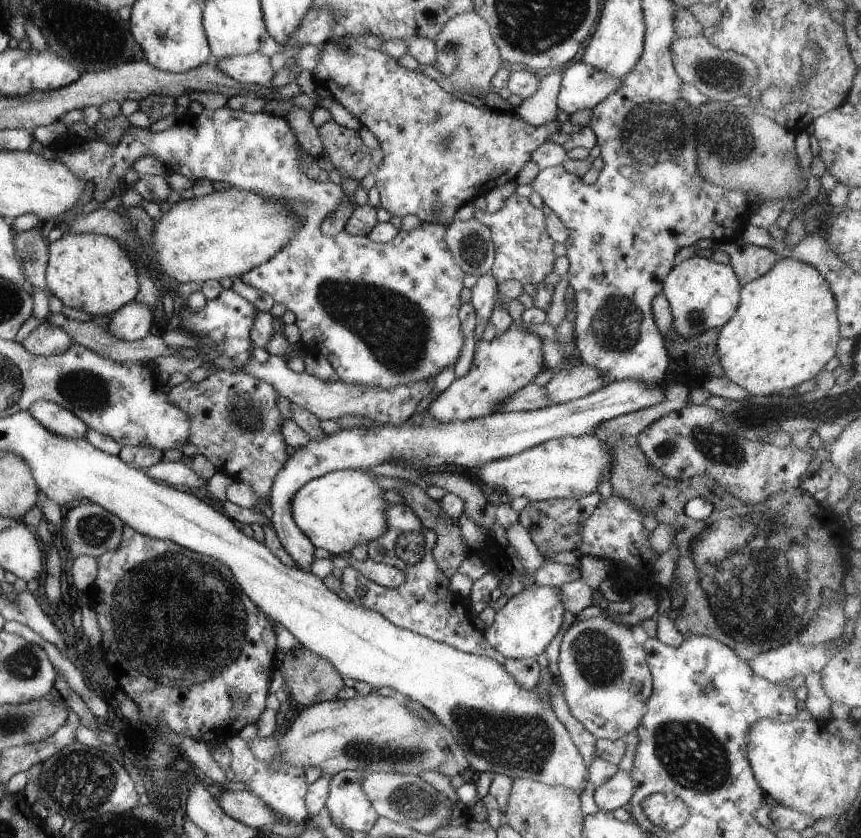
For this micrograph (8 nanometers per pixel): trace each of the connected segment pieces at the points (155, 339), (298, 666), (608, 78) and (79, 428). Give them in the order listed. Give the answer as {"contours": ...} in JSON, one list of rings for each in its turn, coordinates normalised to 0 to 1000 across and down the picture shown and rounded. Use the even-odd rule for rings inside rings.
{"contours":[[[[58,371],[53,382],[60,384],[63,390],[70,389],[74,396],[79,396],[86,409],[93,411],[93,413],[98,413],[98,415],[102,415],[102,418],[107,418],[107,420],[111,420],[111,422],[118,425],[118,427],[125,427],[125,430],[139,432],[139,434],[144,434],[144,432],[163,432],[170,434],[172,431],[184,425],[204,426],[213,418],[211,414],[204,415],[204,413],[195,413],[186,401],[180,401],[179,399],[174,399],[160,407],[135,406],[135,403],[130,403],[130,399],[125,399],[118,389],[114,389],[114,387],[110,387],[108,383],[92,384],[88,382],[79,382],[79,379],[71,374]]],[[[345,772],[334,777],[321,778],[319,800],[326,802],[337,833],[351,846],[391,833],[394,823],[401,820],[400,811],[388,794],[377,785],[365,780],[355,772]]],[[[669,73],[654,86],[647,123],[661,137],[685,131],[718,109],[725,97],[725,92],[707,89],[678,73]]],[[[42,477],[35,484],[34,492],[43,499],[44,504],[58,513],[65,516],[67,520],[79,520],[79,523],[98,523],[102,511],[100,506],[77,487],[71,487],[70,482],[60,477]]]]}

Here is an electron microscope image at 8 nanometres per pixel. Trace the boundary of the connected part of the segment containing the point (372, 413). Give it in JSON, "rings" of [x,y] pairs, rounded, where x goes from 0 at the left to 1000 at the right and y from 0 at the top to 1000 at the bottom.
{"rings":[[[323,424],[315,425],[307,434],[293,427],[279,439],[279,443],[317,462],[325,474],[333,475],[338,482],[355,487],[372,502],[390,502],[405,496],[420,496],[441,507],[465,507],[472,505],[484,492],[490,477],[496,475],[505,462],[505,453],[502,450],[455,464],[424,464],[419,459],[405,458],[393,452],[372,453],[354,443],[350,446],[340,444],[333,439],[332,430]]]}

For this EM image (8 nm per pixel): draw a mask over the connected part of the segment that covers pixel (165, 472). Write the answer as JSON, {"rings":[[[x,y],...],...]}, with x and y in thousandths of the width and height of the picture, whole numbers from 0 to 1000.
{"rings":[[[181,551],[166,561],[173,570],[182,575],[195,578],[196,580],[211,580],[215,585],[218,582],[232,581],[237,574],[232,572],[218,556],[218,551]]]}

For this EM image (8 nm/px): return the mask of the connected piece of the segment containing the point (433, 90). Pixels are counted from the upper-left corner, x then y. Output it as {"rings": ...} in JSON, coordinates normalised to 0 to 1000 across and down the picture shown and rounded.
{"rings":[[[387,41],[379,51],[374,51],[369,55],[373,57],[373,73],[362,84],[368,103],[383,110],[388,119],[393,119],[400,129],[403,129],[407,135],[413,138],[413,141],[419,144],[420,152],[425,150],[425,153],[431,155],[441,168],[441,175],[444,181],[446,181],[446,191],[440,199],[433,198],[432,203],[438,214],[436,224],[439,227],[443,235],[443,243],[440,247],[455,255],[455,259],[468,260],[473,257],[479,257],[484,258],[490,266],[523,267],[530,259],[530,253],[538,245],[541,245],[542,241],[552,239],[554,235],[563,235],[578,222],[583,222],[590,217],[599,217],[600,209],[606,203],[609,196],[617,191],[618,181],[626,174],[630,174],[632,169],[638,167],[646,168],[648,174],[653,174],[657,181],[669,175],[682,177],[685,180],[689,174],[693,172],[690,156],[684,150],[677,152],[675,149],[667,149],[663,148],[662,144],[653,147],[643,142],[626,152],[621,152],[609,146],[609,143],[595,136],[595,134],[582,134],[570,129],[566,129],[564,131],[554,129],[528,116],[527,112],[518,110],[518,107],[509,101],[509,97],[505,94],[499,94],[499,92],[496,92],[489,86],[475,85],[470,80],[465,79],[459,69],[452,68],[439,58],[431,58],[423,53],[415,53],[411,48],[402,45],[402,43],[390,43],[390,41]]]}

